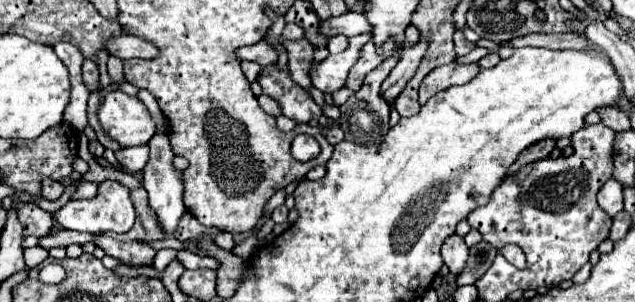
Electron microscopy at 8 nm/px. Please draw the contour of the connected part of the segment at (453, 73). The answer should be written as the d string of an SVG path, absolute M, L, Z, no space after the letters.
M457 62L435 68L429 76L423 78L423 82L419 86L419 104L423 106L431 96L435 96L437 92L443 92L451 86L467 84L473 76L477 76L479 70L481 70L479 64L457 64Z

